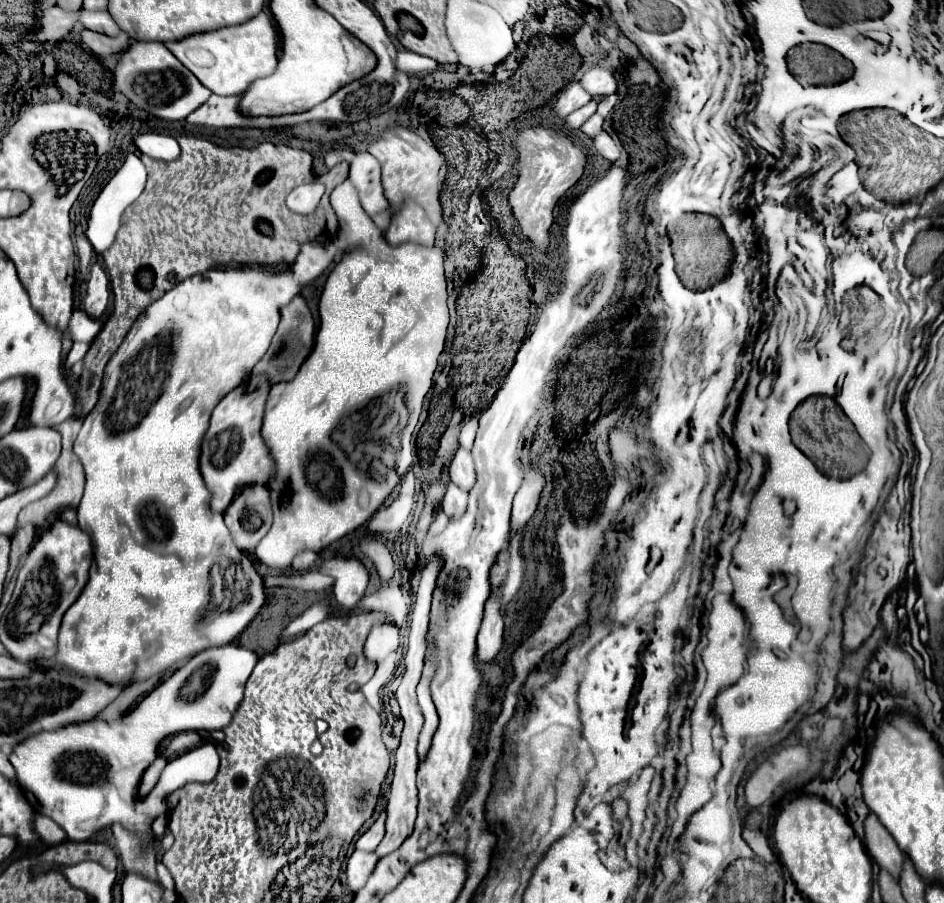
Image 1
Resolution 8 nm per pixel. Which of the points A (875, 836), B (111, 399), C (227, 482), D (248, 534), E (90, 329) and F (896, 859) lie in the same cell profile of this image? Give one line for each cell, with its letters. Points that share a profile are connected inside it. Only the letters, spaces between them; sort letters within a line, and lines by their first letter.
A F
B
C
D
E

